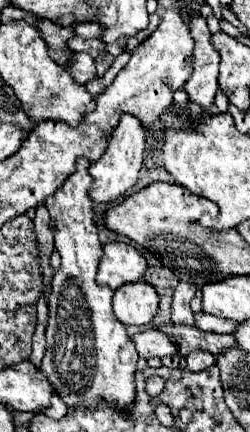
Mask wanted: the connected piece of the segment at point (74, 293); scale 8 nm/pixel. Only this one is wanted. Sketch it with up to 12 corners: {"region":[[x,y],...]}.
{"region":[[80,158],[44,200],[62,264],[40,370],[66,406],[134,402],[138,352],[94,282]]}

